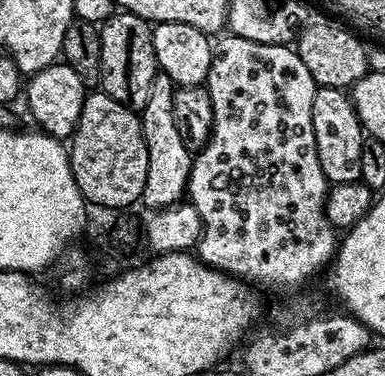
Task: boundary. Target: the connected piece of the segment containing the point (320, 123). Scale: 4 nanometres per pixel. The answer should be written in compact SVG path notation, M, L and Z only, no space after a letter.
M332 86L316 89L313 96L313 136L317 144L317 160L321 160L321 172L325 172L328 183L349 184L360 181L365 131L346 89L338 90Z

